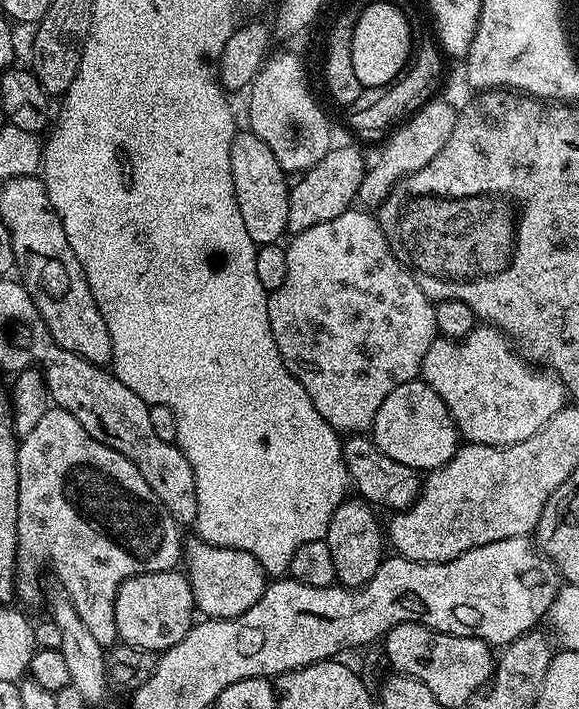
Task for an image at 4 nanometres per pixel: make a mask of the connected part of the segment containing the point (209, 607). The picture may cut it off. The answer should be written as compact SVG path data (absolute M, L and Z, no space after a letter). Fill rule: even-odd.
M199 538L185 543L182 548L182 560L186 567L186 575L196 603L197 613L207 619L229 620L238 614L246 614L254 602L264 593L266 573L254 558L254 554L246 554L246 550L219 548Z

